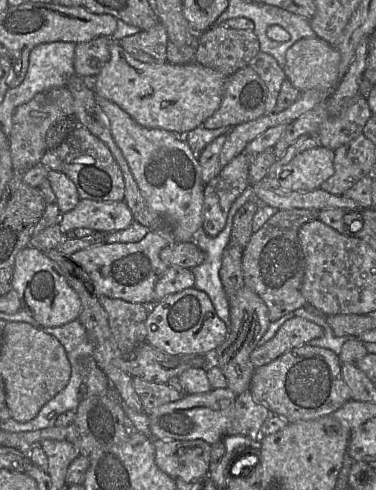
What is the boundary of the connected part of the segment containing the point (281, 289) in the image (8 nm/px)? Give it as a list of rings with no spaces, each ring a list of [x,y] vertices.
[[[281,209],[263,226],[253,232],[242,254],[244,286],[254,291],[265,303],[270,322],[275,322],[290,312],[307,306],[301,292],[305,273],[305,256],[298,237],[300,227],[317,220],[319,210]]]

